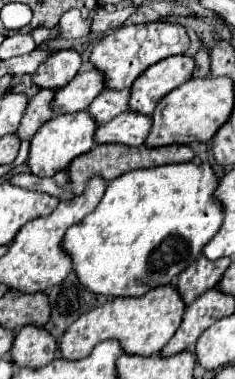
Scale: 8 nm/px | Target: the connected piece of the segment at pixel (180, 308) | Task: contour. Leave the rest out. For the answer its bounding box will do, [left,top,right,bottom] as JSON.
[61,284,185,360]

